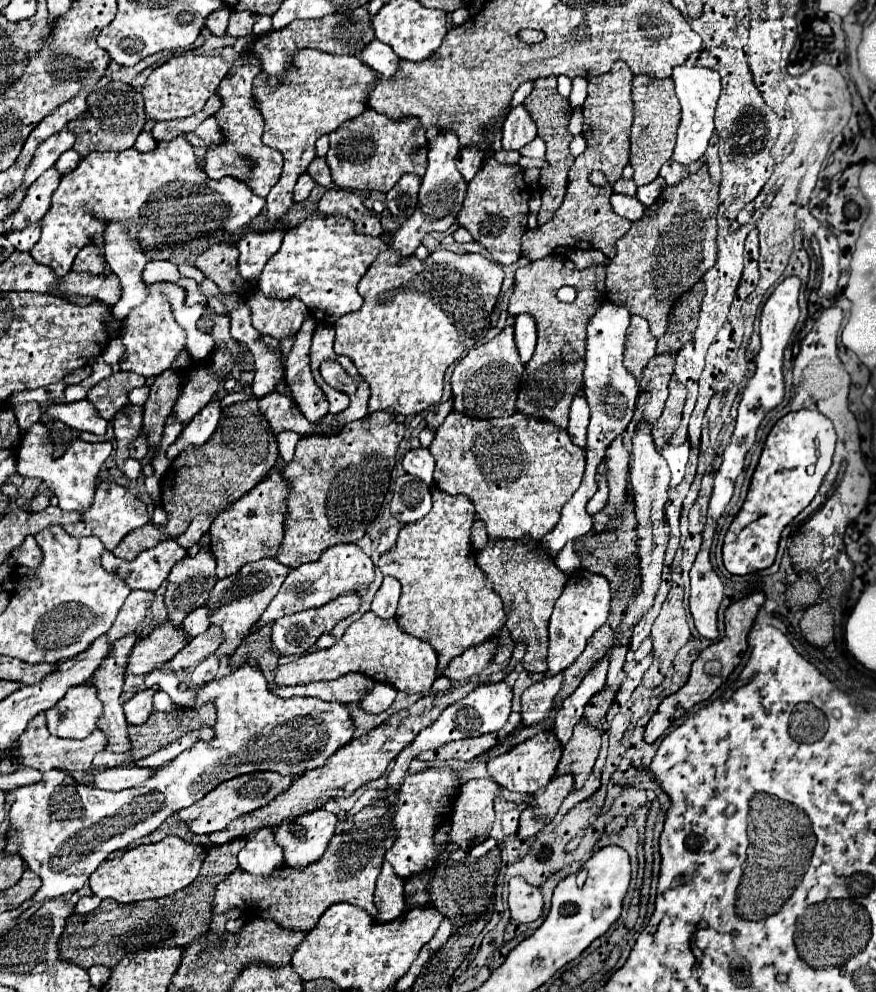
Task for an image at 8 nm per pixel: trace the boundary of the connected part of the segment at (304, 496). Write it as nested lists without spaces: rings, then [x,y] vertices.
[[[387,411],[371,413],[359,421],[353,421],[343,427],[337,435],[313,435],[303,437],[297,447],[293,461],[287,463],[281,471],[283,479],[293,487],[287,497],[287,515],[285,515],[285,535],[281,549],[277,553],[277,561],[289,565],[291,569],[317,561],[325,549],[337,543],[351,543],[365,535],[367,525],[379,513],[383,497],[389,487],[391,469],[395,467],[395,455],[399,443],[405,435],[405,423],[397,423],[393,415]]]

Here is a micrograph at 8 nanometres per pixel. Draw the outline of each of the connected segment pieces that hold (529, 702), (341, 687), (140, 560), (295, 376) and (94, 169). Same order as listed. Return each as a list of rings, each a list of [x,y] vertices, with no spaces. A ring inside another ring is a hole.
[[[551,675],[531,685],[521,697],[521,717],[523,725],[533,725],[543,721],[551,713],[551,705],[555,695],[559,693],[563,683],[563,675]]]
[[[347,673],[339,679],[331,681],[319,681],[295,687],[271,687],[271,693],[279,697],[295,697],[295,695],[315,695],[324,701],[355,703],[365,693],[367,687],[373,687],[373,679],[365,677],[363,673]]]
[[[169,539],[169,541],[159,543],[153,549],[143,551],[133,561],[125,561],[111,553],[105,553],[103,569],[113,571],[119,577],[123,577],[131,589],[157,591],[161,583],[169,577],[173,565],[181,561],[185,555],[187,555],[187,549],[183,549],[177,541]]]
[[[307,313],[291,353],[285,359],[285,383],[293,395],[293,401],[299,405],[301,413],[315,423],[317,419],[325,417],[329,405],[327,397],[321,391],[321,387],[315,383],[311,369],[309,369],[309,349],[311,349],[311,337],[315,333],[317,321]]]
[[[179,135],[173,141],[159,141],[159,145],[149,153],[139,153],[137,149],[127,149],[121,153],[91,153],[85,159],[81,159],[77,169],[61,177],[61,183],[53,193],[51,209],[41,219],[41,239],[31,249],[31,255],[37,263],[51,267],[55,275],[61,279],[71,271],[75,255],[89,241],[95,241],[99,249],[105,247],[103,217],[121,221],[123,225],[127,225],[127,231],[131,233],[133,239],[137,239],[141,245],[155,247],[159,243],[187,241],[193,239],[195,235],[209,233],[211,221],[251,221],[253,217],[259,215],[263,207],[265,199],[253,195],[243,181],[237,181],[233,177],[225,177],[219,181],[209,179],[205,171],[199,169],[193,145],[185,139],[185,135]]]

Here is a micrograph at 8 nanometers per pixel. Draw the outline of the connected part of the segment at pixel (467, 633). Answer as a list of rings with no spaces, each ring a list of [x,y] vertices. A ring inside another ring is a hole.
[[[433,491],[433,509],[419,521],[407,523],[399,531],[397,547],[393,553],[387,553],[379,559],[379,569],[385,575],[395,577],[401,583],[401,599],[395,613],[395,621],[403,627],[405,633],[427,641],[441,659],[441,665],[461,655],[465,649],[475,647],[483,641],[489,641],[499,627],[505,625],[505,613],[501,597],[493,591],[491,581],[479,569],[475,555],[477,549],[471,549],[471,525],[475,521],[475,507],[467,495],[449,495],[445,491]]]

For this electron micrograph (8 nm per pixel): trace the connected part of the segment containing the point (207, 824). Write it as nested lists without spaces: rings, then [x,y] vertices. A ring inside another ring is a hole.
[[[273,771],[239,775],[239,777],[233,777],[229,781],[223,781],[213,791],[209,791],[201,801],[197,801],[195,805],[179,811],[179,817],[181,817],[183,823],[187,823],[191,833],[195,833],[195,835],[209,835],[213,831],[225,829],[229,821],[233,821],[233,819],[237,819],[237,817],[241,817],[245,813],[251,813],[251,811],[267,805],[271,799],[275,799],[285,789],[287,789],[287,777],[283,777],[279,773],[273,773]]]

